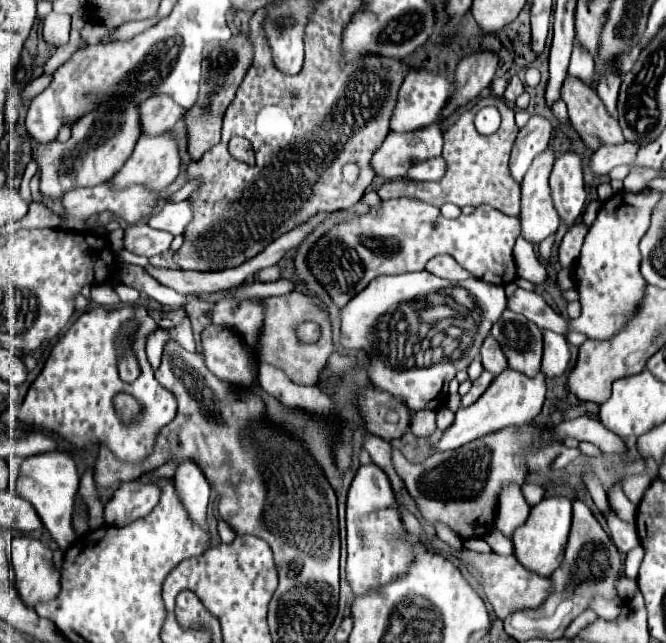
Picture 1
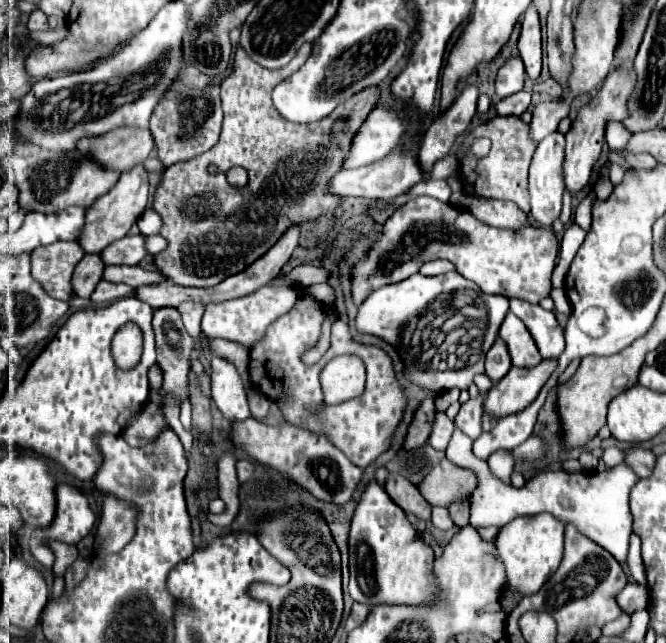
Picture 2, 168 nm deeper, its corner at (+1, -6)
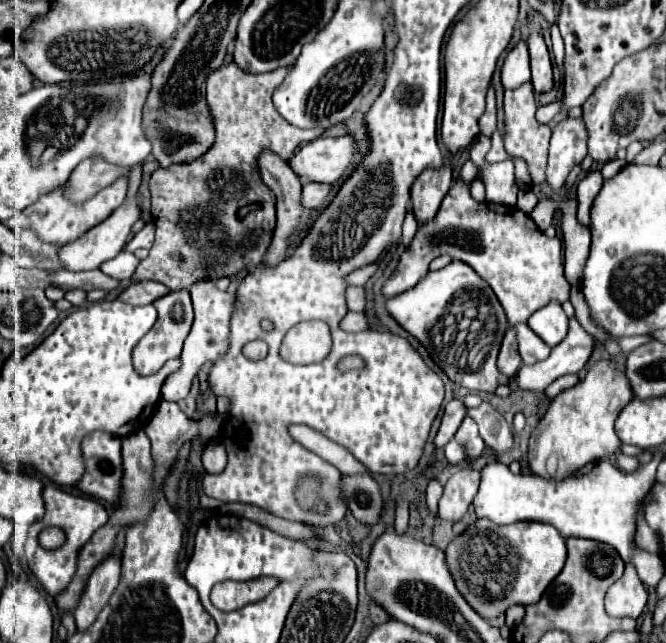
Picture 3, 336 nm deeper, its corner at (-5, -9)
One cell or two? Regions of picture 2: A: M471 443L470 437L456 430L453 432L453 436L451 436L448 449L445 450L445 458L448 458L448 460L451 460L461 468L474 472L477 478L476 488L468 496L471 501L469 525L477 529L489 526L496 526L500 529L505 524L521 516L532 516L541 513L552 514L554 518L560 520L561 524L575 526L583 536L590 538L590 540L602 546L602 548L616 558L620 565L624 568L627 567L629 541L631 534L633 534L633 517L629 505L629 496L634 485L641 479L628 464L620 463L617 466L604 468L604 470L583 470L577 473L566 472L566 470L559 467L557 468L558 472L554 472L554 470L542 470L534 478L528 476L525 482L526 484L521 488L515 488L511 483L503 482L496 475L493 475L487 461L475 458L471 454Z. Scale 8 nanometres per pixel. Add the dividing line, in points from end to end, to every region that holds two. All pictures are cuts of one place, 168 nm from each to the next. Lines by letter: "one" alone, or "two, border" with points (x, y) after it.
A: one

